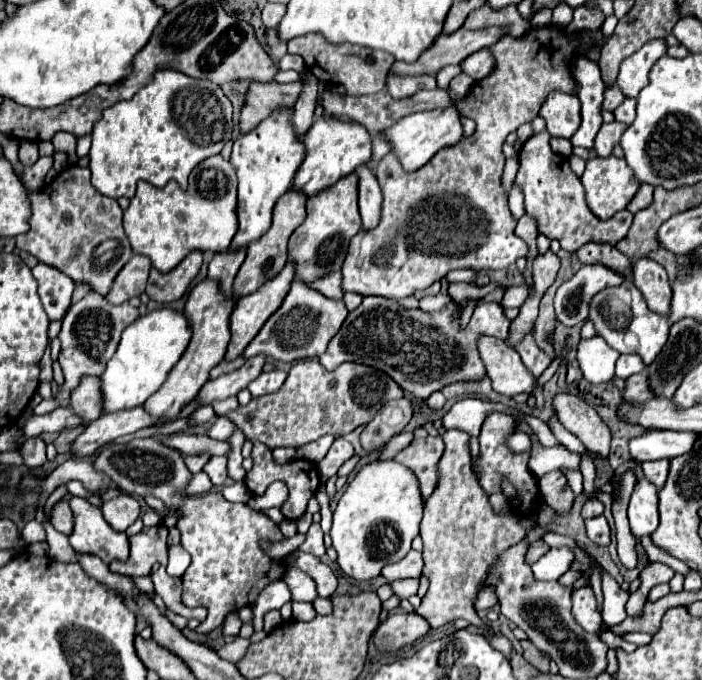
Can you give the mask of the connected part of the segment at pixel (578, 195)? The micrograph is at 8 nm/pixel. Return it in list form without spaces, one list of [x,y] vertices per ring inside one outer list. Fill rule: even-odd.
[[[549,132],[535,134],[519,150],[519,172],[515,186],[525,196],[525,214],[537,220],[537,228],[541,234],[557,238],[561,242],[561,248],[567,252],[575,252],[579,246],[593,238],[597,238],[597,242],[617,244],[627,234],[633,222],[633,214],[629,210],[621,210],[609,220],[593,216],[593,212],[585,204],[581,180],[573,174],[569,166],[569,158],[555,154],[549,146],[549,138]]]

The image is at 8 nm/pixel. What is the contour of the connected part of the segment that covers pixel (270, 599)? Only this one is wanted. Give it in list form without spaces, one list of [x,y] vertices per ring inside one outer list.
[[[277,580],[273,584],[269,584],[257,598],[257,602],[253,604],[253,628],[259,632],[263,630],[263,614],[269,610],[279,610],[283,604],[291,602],[291,592],[289,586],[283,580]]]

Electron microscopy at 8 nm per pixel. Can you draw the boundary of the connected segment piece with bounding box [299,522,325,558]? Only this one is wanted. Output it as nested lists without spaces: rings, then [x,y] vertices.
[[[315,522],[311,524],[309,532],[307,532],[307,538],[305,542],[299,546],[299,550],[305,550],[317,558],[321,558],[325,554],[325,546],[323,546],[323,532],[321,532],[321,526]]]

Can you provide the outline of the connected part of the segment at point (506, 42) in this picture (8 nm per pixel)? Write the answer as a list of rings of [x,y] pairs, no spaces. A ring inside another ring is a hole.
[[[543,26],[543,28],[531,28],[527,34],[515,38],[511,34],[501,36],[493,46],[489,46],[495,68],[489,76],[475,82],[469,94],[463,100],[455,102],[455,108],[463,114],[475,120],[477,128],[467,138],[463,136],[457,144],[447,146],[439,150],[423,168],[405,174],[401,170],[401,164],[393,154],[387,154],[377,170],[375,176],[379,180],[379,186],[383,190],[383,208],[381,208],[381,220],[371,230],[359,230],[355,238],[349,244],[347,258],[343,262],[343,286],[345,292],[357,292],[363,296],[375,294],[385,296],[393,300],[401,300],[407,296],[413,296],[417,290],[429,288],[433,282],[443,280],[451,270],[457,268],[509,268],[515,264],[517,258],[527,258],[529,246],[523,238],[515,236],[515,218],[511,216],[507,208],[507,196],[501,186],[501,174],[505,166],[505,156],[501,152],[501,146],[505,144],[505,138],[515,132],[521,124],[531,122],[541,102],[545,100],[545,94],[549,90],[561,90],[561,92],[573,92],[577,88],[577,80],[573,74],[573,58],[579,54],[585,54],[583,48],[583,36],[591,36],[597,50],[603,48],[605,36],[603,30],[579,30],[579,32],[565,32],[557,26]]]

